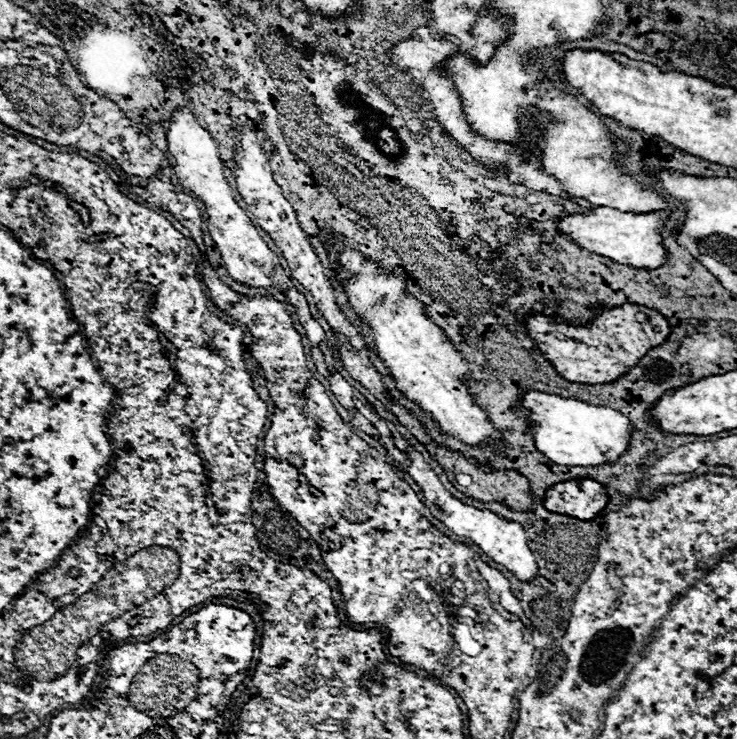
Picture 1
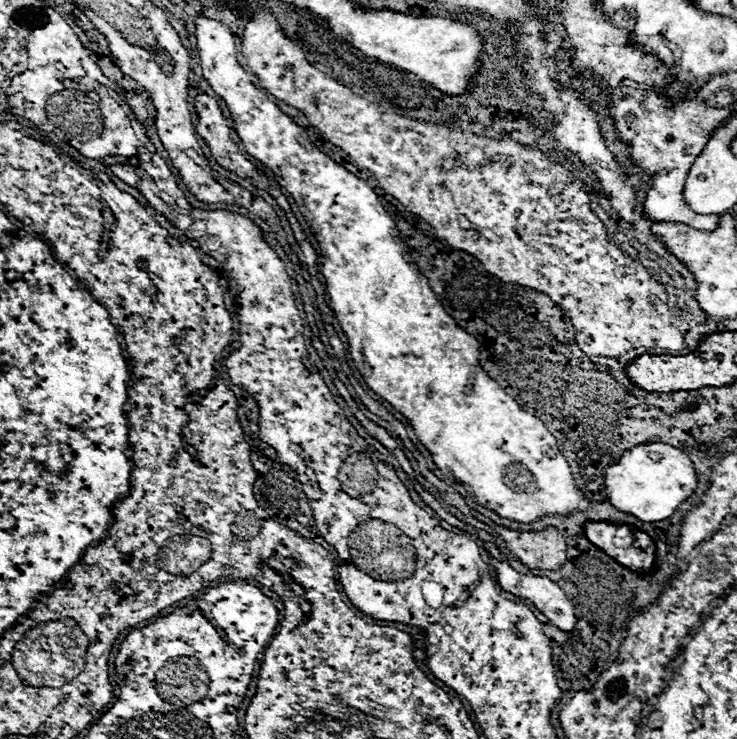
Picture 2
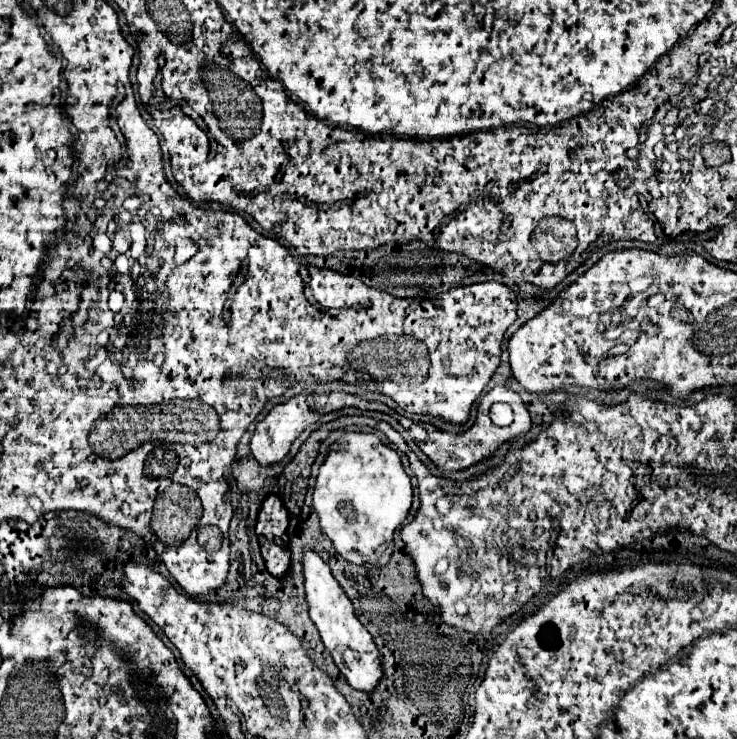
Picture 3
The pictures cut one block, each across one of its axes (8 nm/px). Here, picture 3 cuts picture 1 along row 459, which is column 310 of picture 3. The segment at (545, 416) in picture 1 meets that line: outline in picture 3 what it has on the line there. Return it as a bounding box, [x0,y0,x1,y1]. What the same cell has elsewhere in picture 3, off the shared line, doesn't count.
[302,550,382,692]

